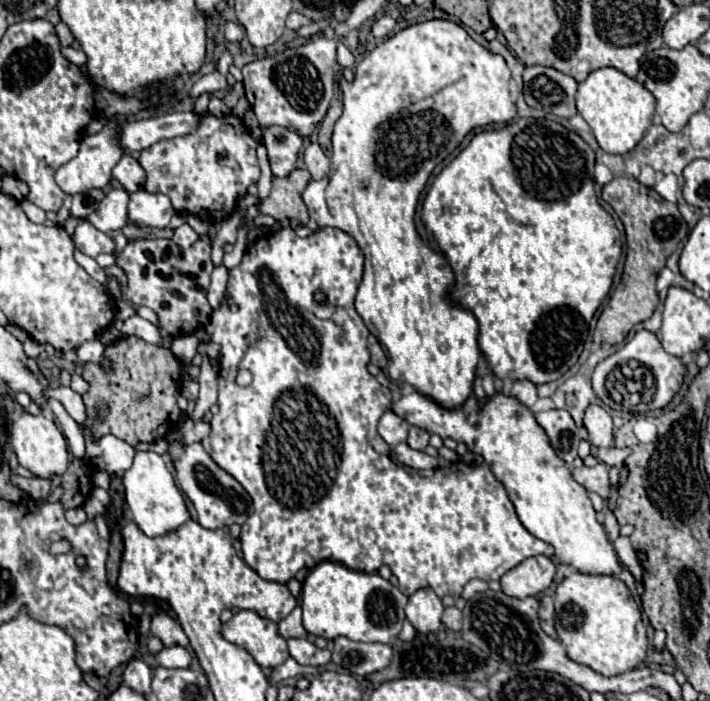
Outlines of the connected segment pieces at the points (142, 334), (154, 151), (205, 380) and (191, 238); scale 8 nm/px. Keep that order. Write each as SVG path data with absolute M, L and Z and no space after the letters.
M133 316L133 318L125 320L125 324L121 328L121 334L123 336L139 336L145 342L151 342L151 344L157 344L157 346L163 346L163 348L171 350L171 340L165 340L159 334L159 330L151 322L147 322L145 318L141 318L141 316Z
M211 114L203 116L197 132L159 140L141 150L139 164L147 172L145 190L167 194L177 212L195 214L213 224L233 214L237 202L245 196L247 186L259 180L255 140L243 126L243 120L233 114L221 118Z
M203 352L203 364L201 364L201 374L197 382L199 382L199 400L191 414L195 422L199 422L201 416L209 412L209 406L217 402L217 374L211 370L211 364L205 352Z
M181 224L177 230L175 230L175 234L173 234L173 242L177 244L177 246L181 246L181 248L187 248L187 246L191 246L193 242L197 242L199 240L199 236L197 236L197 232L189 226L189 224Z

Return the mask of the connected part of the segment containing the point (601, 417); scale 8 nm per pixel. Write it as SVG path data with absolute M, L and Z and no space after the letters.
M591 404L585 410L585 428L589 432L589 442L593 446L609 448L613 446L613 420L611 416L597 404Z

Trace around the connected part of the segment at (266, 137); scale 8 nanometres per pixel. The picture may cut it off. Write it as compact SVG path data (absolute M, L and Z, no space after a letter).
M267 126L263 128L263 142L267 146L267 156L271 164L273 176L289 176L289 172L295 168L297 154L303 146L301 136L297 136L293 130L283 126Z

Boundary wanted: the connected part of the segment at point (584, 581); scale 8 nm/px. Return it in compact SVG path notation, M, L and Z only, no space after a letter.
M573 574L565 578L555 592L555 628L569 658L603 676L639 668L647 654L647 632L641 622L641 610L625 582L615 576Z

